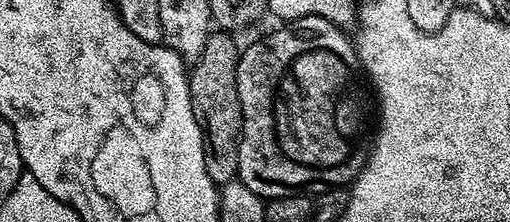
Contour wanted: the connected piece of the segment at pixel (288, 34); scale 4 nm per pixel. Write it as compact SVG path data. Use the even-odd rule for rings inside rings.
M305 16L279 27L279 31L256 40L251 47L243 46L236 69L240 109L243 110L237 178L266 201L286 199L317 183L327 183L330 187L353 183L366 164L368 135L366 139L365 131L372 127L370 107L349 65L332 48L321 45L326 35L339 34L338 27L322 16Z

